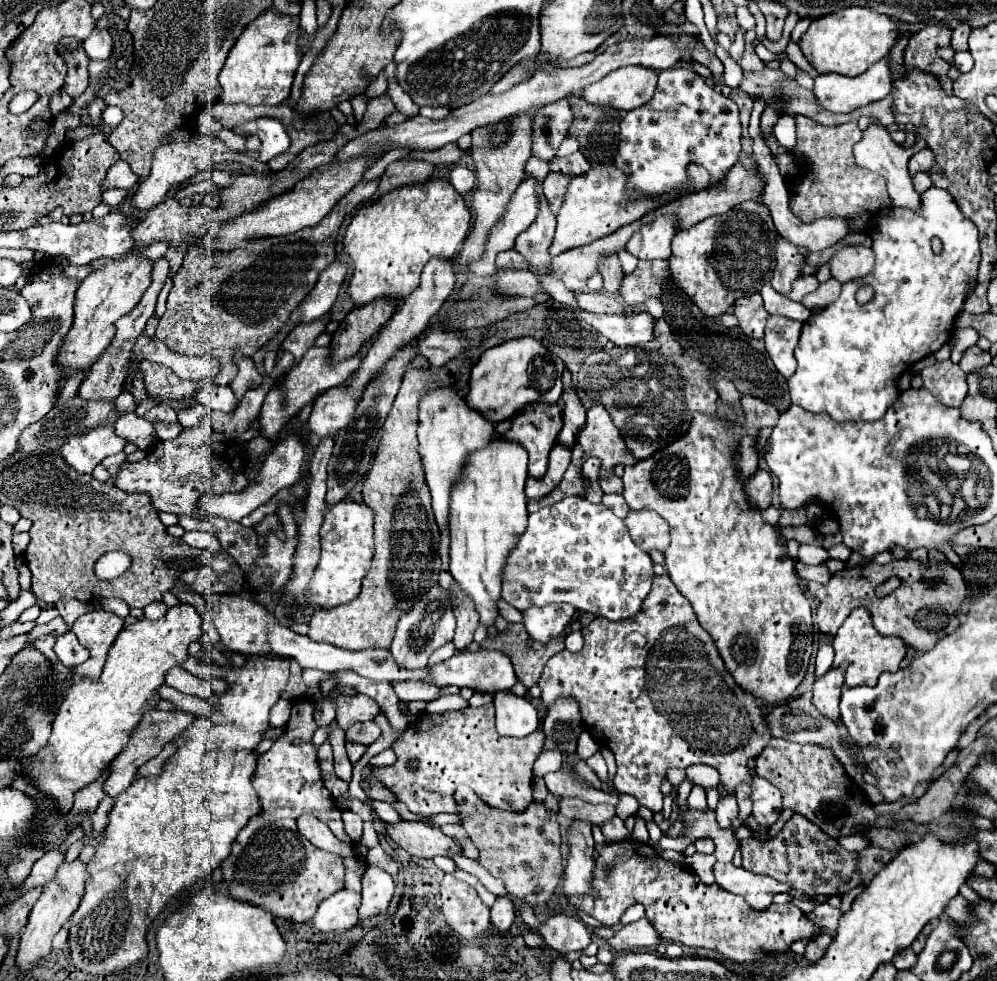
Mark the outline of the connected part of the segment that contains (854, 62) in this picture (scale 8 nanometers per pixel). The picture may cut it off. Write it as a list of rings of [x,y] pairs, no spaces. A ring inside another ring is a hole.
[[[848,7],[844,11],[834,11],[832,15],[824,15],[812,21],[800,39],[800,49],[818,73],[840,73],[856,77],[870,65],[884,59],[896,39],[898,25],[892,19],[872,11],[870,7]]]

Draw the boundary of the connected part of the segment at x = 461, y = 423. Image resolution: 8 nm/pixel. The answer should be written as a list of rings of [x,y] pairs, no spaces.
[[[434,389],[420,399],[418,411],[418,443],[420,443],[420,461],[426,473],[428,489],[432,495],[432,509],[440,527],[448,525],[448,503],[450,503],[450,487],[460,477],[464,461],[470,453],[482,449],[490,441],[494,425],[484,421],[478,411],[472,411],[464,397],[454,389]]]

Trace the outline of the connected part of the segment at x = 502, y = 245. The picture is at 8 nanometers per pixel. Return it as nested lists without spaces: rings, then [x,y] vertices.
[[[524,179],[524,183],[520,183],[520,187],[514,191],[512,199],[508,201],[508,209],[504,209],[504,215],[500,215],[496,227],[492,227],[488,235],[486,253],[470,265],[470,271],[474,275],[492,275],[496,255],[500,251],[512,249],[516,237],[534,221],[538,213],[538,195],[534,191],[534,185],[534,179]]]

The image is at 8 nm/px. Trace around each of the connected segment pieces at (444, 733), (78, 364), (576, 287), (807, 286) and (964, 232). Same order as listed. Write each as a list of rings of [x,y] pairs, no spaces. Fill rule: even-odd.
[[[466,707],[462,711],[450,711],[442,715],[428,715],[418,713],[414,715],[408,729],[390,745],[390,749],[396,753],[396,763],[378,767],[374,771],[374,777],[378,783],[388,787],[402,803],[408,805],[412,813],[434,817],[438,813],[452,813],[454,815],[454,791],[458,785],[470,785],[478,799],[486,803],[488,807],[506,809],[506,811],[524,811],[534,799],[532,799],[532,765],[536,757],[540,755],[544,745],[544,733],[542,729],[536,729],[534,733],[526,737],[500,737],[494,727],[494,707]],[[408,759],[418,759],[418,769],[412,771],[406,767]]]
[[[138,253],[122,255],[116,261],[110,261],[104,267],[94,269],[78,287],[76,291],[76,303],[74,303],[74,323],[70,333],[66,335],[58,361],[62,363],[62,369],[66,371],[66,377],[74,375],[80,369],[90,369],[92,363],[104,353],[108,343],[114,337],[114,323],[128,315],[138,301],[142,299],[146,287],[150,285],[152,275],[152,259],[146,259]]]
[[[640,221],[630,223],[614,233],[610,233],[604,239],[598,239],[592,245],[586,247],[578,247],[578,249],[570,249],[566,253],[560,253],[558,257],[554,257],[548,265],[550,273],[560,279],[566,289],[570,289],[572,293],[580,293],[586,287],[586,281],[596,273],[596,261],[606,255],[606,253],[616,253],[616,249],[624,247],[626,241],[630,239],[630,235],[638,229]]]
[[[814,275],[800,277],[800,279],[796,279],[796,283],[792,283],[792,291],[788,293],[788,299],[792,299],[792,301],[800,301],[804,295],[816,291],[816,287],[818,287],[818,281],[816,281]]]
[[[930,187],[920,201],[922,205],[916,211],[894,207],[888,215],[884,215],[884,219],[880,219],[870,233],[876,259],[870,275],[844,283],[840,297],[822,311],[812,313],[804,323],[800,343],[796,347],[798,369],[788,379],[792,403],[810,413],[824,411],[834,421],[876,421],[900,395],[894,385],[896,379],[922,357],[936,353],[952,337],[954,321],[960,315],[968,295],[968,283],[978,277],[978,231],[976,225],[960,213],[960,207],[948,191]],[[934,237],[942,241],[940,253],[932,251]],[[860,285],[872,285],[876,291],[874,299],[866,305],[858,305],[856,301],[856,291]]]

